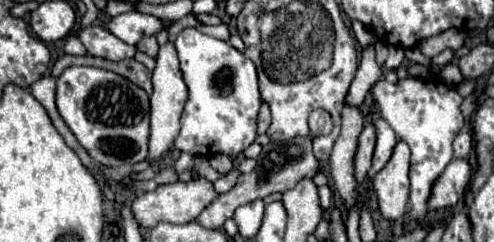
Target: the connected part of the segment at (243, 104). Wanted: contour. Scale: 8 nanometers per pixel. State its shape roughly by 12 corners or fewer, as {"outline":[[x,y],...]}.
{"outline":[[184,29],[190,97],[172,149],[234,157],[256,139],[254,63]]}

